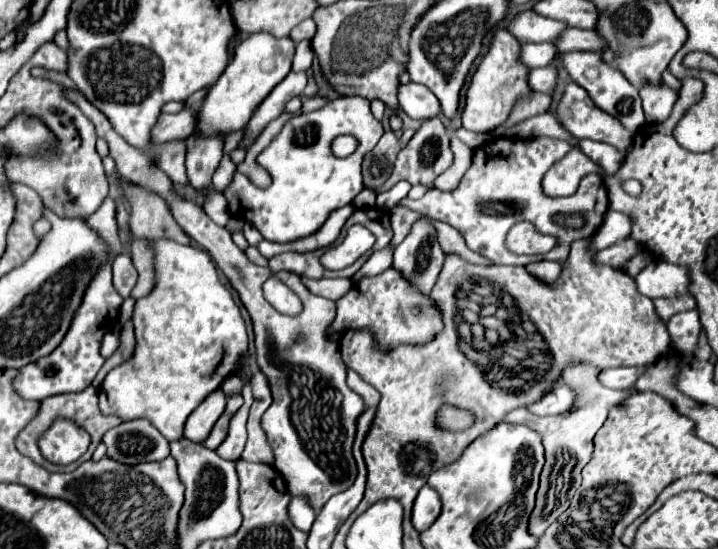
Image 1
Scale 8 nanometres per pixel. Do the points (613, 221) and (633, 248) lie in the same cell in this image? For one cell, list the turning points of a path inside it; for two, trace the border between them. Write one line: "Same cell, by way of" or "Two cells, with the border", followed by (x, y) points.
Two cells, with the border (595, 253), (622, 243), (626, 238), (631, 237)

